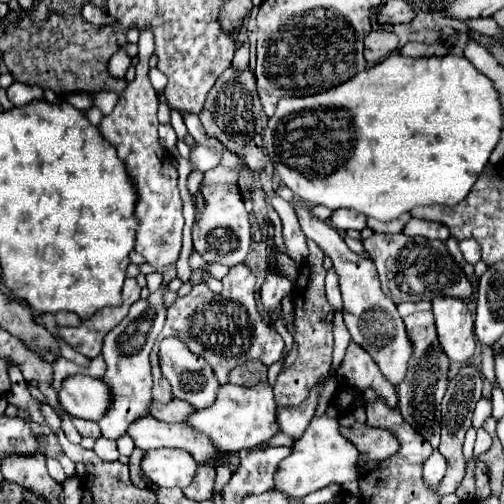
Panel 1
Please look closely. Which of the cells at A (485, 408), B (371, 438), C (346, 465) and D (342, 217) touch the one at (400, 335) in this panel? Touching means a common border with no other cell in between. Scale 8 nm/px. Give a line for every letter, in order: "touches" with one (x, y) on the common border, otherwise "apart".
A: apart
B: apart
C: apart
D: touches (335, 227)

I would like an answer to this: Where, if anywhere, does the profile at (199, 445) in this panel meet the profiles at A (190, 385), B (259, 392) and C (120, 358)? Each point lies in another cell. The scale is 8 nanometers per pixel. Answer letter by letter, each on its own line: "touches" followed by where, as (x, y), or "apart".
A: apart
B: touches (205, 434)
C: touches (136, 420)

